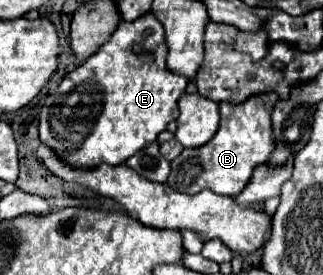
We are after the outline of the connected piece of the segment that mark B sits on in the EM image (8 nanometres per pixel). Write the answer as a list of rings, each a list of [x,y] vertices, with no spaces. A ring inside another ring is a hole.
[[[259,94],[259,96],[251,96],[249,100],[245,100],[243,104],[229,104],[229,102],[221,102],[219,110],[221,110],[221,122],[219,122],[219,130],[217,134],[201,148],[187,148],[183,150],[181,156],[177,156],[177,160],[171,162],[171,174],[167,178],[167,184],[177,190],[177,192],[185,192],[185,194],[197,194],[199,190],[213,190],[215,194],[225,194],[225,196],[237,196],[239,192],[243,192],[245,184],[249,184],[249,176],[253,174],[253,168],[257,168],[257,164],[265,164],[273,152],[273,130],[271,130],[271,112],[273,112],[273,104],[277,102],[277,94]],[[267,102],[269,110],[259,110],[259,104]]]

